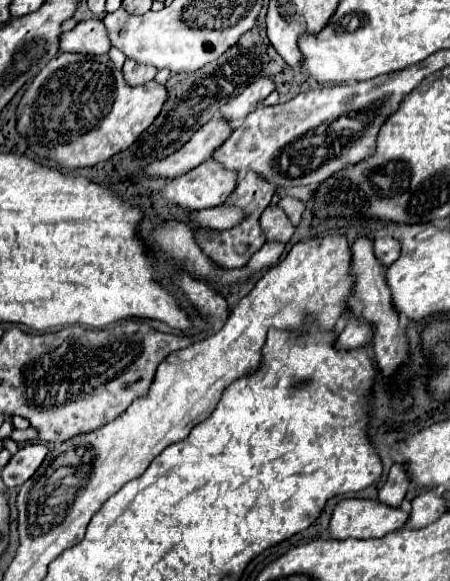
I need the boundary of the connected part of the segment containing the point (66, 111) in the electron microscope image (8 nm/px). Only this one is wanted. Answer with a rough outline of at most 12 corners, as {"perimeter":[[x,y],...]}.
{"perimeter":[[59,54],[17,132],[67,170],[129,148],[161,112],[155,66]]}

